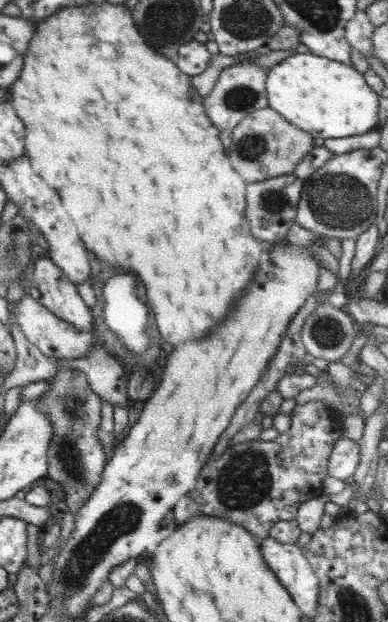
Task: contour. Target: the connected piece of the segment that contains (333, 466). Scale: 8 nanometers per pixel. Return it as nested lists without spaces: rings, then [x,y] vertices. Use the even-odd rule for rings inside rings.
[[[343,435],[336,438],[328,463],[329,477],[342,481],[352,477],[360,463],[358,443]]]

